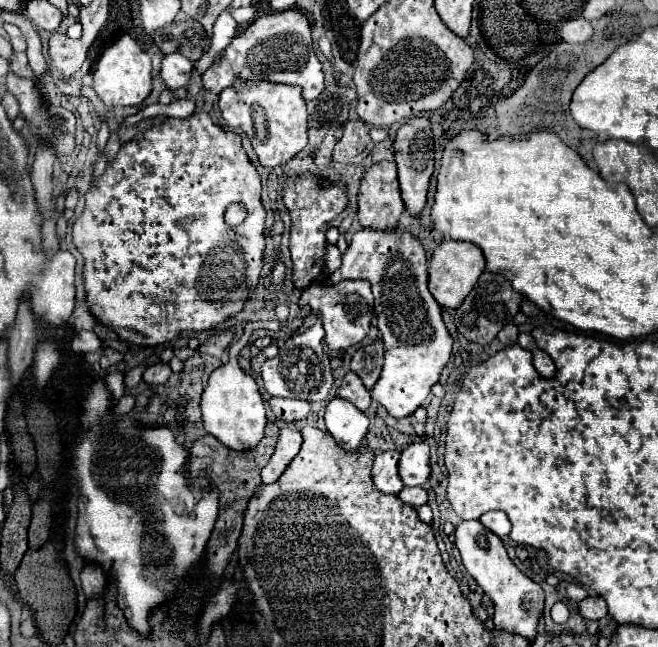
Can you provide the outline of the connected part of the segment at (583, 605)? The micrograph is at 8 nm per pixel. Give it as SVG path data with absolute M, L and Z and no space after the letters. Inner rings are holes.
M589 595L589 597L585 597L585 599L579 603L579 613L581 613L585 619L599 621L599 619L607 617L607 605L605 605L605 601L603 601L599 595Z

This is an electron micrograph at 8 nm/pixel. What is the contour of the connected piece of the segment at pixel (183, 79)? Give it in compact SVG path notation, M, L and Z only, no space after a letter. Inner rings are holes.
M181 53L163 55L161 79L165 81L167 89L175 91L175 89L185 87L191 79L191 73L193 73L193 63L187 57L183 57Z

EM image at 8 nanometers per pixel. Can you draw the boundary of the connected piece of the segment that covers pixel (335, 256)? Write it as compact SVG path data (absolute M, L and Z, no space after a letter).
M327 245L327 253L325 253L325 275L331 275L333 271L337 271L341 267L341 251L337 249L337 245Z

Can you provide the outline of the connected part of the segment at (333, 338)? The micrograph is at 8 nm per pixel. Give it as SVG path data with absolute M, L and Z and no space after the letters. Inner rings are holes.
M347 279L337 285L311 283L309 287L303 289L303 293L299 297L299 307L301 309L309 307L313 315L321 315L321 321L325 327L325 343L333 351L347 349L347 347L363 341L363 337L369 333L369 327L371 327L371 321L375 315L373 293L371 293L369 281L355 281L355 279Z

